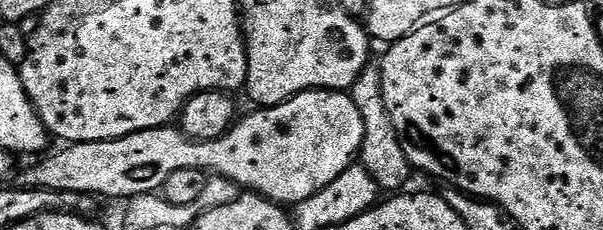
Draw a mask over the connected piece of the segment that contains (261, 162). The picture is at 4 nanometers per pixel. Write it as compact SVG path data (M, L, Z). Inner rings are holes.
M310 89L308 93L296 93L282 105L271 105L260 111L253 111L257 113L251 114L250 117L242 116L225 136L214 141L193 141L177 127L148 129L110 141L74 141L68 147L61 147L58 153L50 152L42 156L38 165L23 170L21 174L18 172L16 184L22 189L75 191L98 199L128 199L164 190L167 179L173 172L195 167L204 169L210 175L232 181L238 186L245 185L241 187L259 193L282 206L297 207L302 203L312 202L309 200L316 193L317 196L324 194L327 183L339 179L339 175L343 175L343 171L347 171L349 166L358 160L361 151L365 124L355 103L348 96L341 95L338 96L341 98L338 99L337 105L329 106L329 97L331 93L328 89ZM329 116L333 116L335 124L341 125L342 133L338 137L328 137Z

